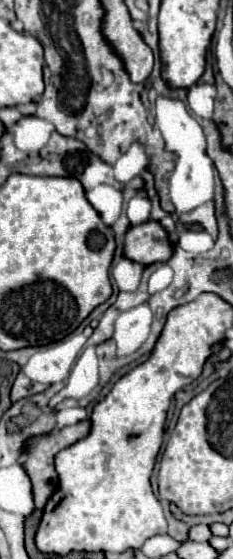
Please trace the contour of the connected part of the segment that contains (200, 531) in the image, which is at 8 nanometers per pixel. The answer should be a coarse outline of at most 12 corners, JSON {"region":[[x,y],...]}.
{"region":[[207,525],[189,531],[191,541],[209,541],[213,537]]}

